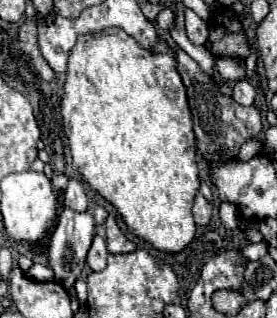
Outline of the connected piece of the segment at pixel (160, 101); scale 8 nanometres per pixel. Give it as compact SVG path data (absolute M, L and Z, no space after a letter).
M116 27L99 35L79 37L69 55L61 115L63 131L73 153L73 169L119 211L127 229L165 253L179 253L187 247L195 237L191 207L199 189L199 175L195 163L193 115L187 103L187 89L177 73L175 57L147 51Z

